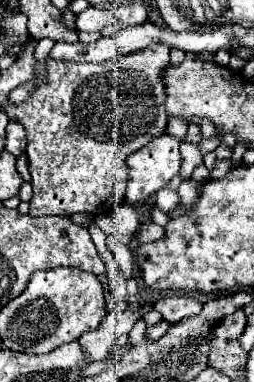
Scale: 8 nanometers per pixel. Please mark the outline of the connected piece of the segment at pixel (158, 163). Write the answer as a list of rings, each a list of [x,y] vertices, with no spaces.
[[[164,132],[162,136],[156,136],[154,140],[150,140],[150,144],[128,156],[128,202],[136,204],[148,200],[180,172],[182,156],[178,148],[180,140]]]

